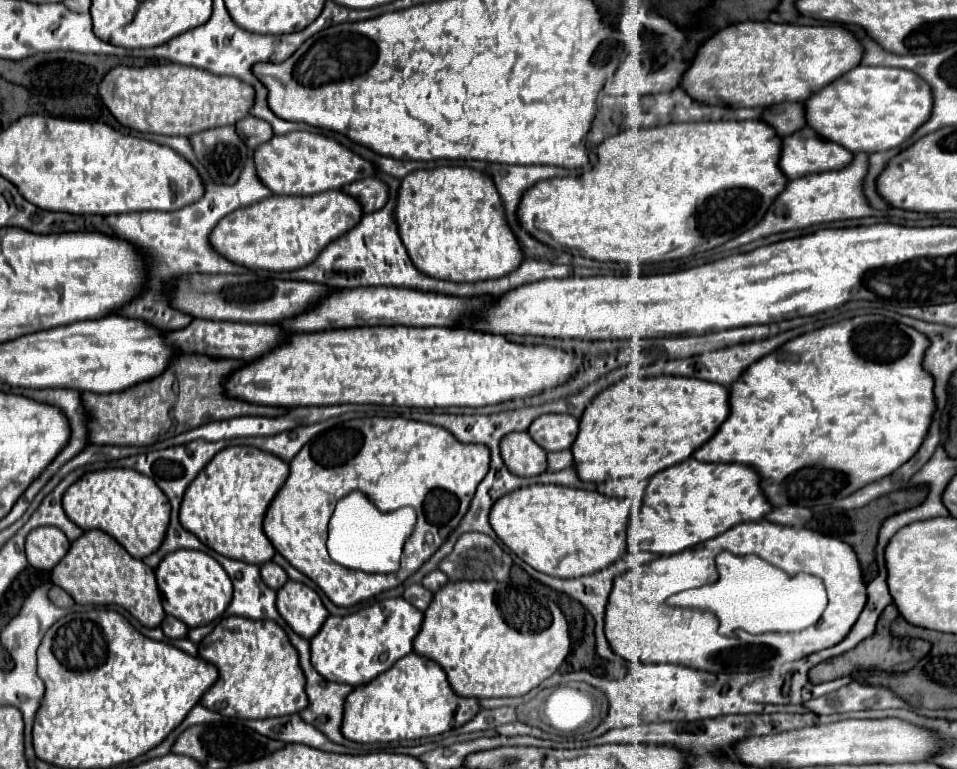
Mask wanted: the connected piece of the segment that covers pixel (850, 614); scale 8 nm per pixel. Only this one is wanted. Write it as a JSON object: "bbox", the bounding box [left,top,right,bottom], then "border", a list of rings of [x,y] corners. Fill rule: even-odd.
{"bbox":[605,520,867,674],"border":[[[759,520],[759,522],[737,524],[727,532],[719,534],[717,538],[711,538],[689,550],[683,550],[681,554],[661,556],[643,566],[627,570],[625,574],[619,574],[613,582],[613,590],[609,594],[609,602],[605,610],[605,636],[609,640],[611,650],[617,656],[625,658],[627,662],[681,664],[693,670],[703,670],[713,674],[753,672],[753,668],[769,670],[769,666],[771,668],[783,666],[785,662],[795,662],[799,658],[805,658],[813,652],[831,648],[837,642],[841,642],[841,638],[849,634],[853,622],[857,622],[857,614],[861,614],[865,602],[867,596],[865,596],[865,584],[861,578],[859,560],[849,544],[807,528],[797,530],[793,526],[781,526],[767,520]],[[723,550],[729,550],[739,556],[747,556],[747,554],[761,556],[773,566],[785,570],[787,574],[807,572],[821,578],[829,594],[829,606],[825,608],[821,620],[793,634],[751,636],[741,630],[733,638],[723,638],[717,632],[717,618],[711,612],[695,608],[672,607],[665,603],[669,596],[681,590],[713,584],[715,582],[713,562],[715,556]]]}

